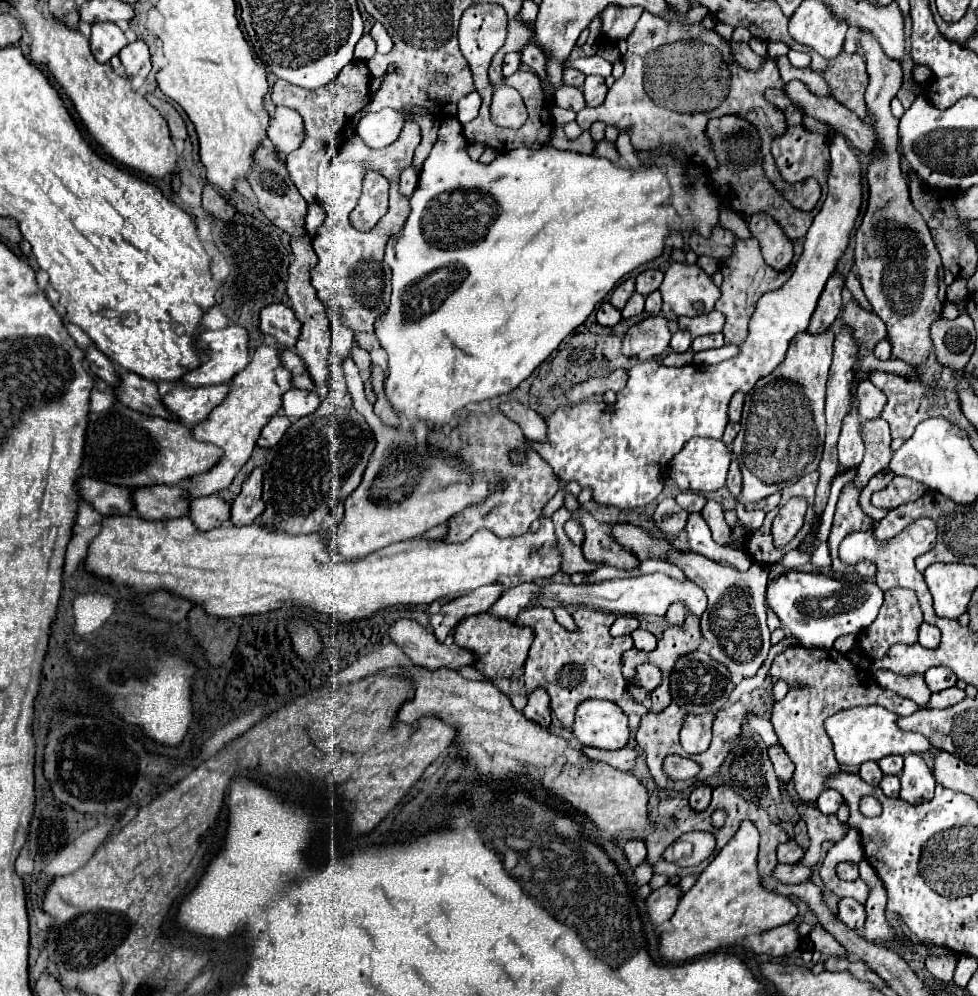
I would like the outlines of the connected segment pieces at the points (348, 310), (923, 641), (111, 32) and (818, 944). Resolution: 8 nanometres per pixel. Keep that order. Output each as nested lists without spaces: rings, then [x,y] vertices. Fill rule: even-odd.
[[[405,122],[399,138],[387,148],[365,150],[365,144],[345,144],[339,152],[339,176],[319,176],[319,186],[315,192],[315,202],[325,210],[325,222],[321,224],[313,240],[313,250],[319,262],[311,270],[311,284],[329,310],[331,306],[339,306],[343,324],[353,330],[355,342],[369,352],[379,348],[373,332],[373,322],[387,308],[391,294],[391,270],[383,260],[385,244],[389,236],[403,228],[409,216],[409,200],[401,198],[399,194],[399,174],[411,166],[413,152],[419,142],[419,124]],[[367,170],[375,170],[389,180],[389,212],[373,230],[359,232],[349,224],[349,212],[353,210],[361,194],[361,182]]]
[[[927,622],[919,626],[919,644],[925,648],[935,648],[939,644],[939,630]]]
[[[101,22],[101,24],[95,24],[91,28],[89,44],[91,44],[91,52],[93,52],[95,60],[105,64],[113,56],[117,56],[123,46],[127,46],[127,38],[117,24]]]
[[[815,926],[815,928],[809,932],[809,936],[811,936],[811,942],[813,942],[813,946],[815,946],[817,952],[821,952],[821,954],[825,954],[825,956],[845,954],[843,946],[839,946],[839,942],[835,942],[835,938],[833,938],[825,928]]]

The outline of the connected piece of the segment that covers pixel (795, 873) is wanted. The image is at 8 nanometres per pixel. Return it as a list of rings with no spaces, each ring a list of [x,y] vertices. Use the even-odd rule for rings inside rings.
[[[779,864],[773,870],[773,878],[781,884],[801,884],[813,876],[813,868],[801,864]]]

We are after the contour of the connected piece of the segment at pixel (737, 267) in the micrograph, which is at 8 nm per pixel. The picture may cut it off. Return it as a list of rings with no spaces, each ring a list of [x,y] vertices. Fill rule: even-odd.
[[[751,236],[747,240],[741,240],[741,238],[735,238],[735,246],[733,246],[733,254],[725,260],[721,260],[721,274],[723,274],[723,284],[721,284],[721,298],[717,300],[715,304],[715,310],[719,310],[721,314],[725,314],[725,326],[723,326],[723,336],[725,340],[729,340],[731,344],[741,344],[747,334],[749,334],[749,320],[755,312],[755,306],[757,306],[757,300],[769,292],[769,290],[777,290],[781,288],[787,278],[793,274],[795,270],[795,264],[797,260],[801,258],[803,254],[803,240],[797,240],[793,242],[793,248],[795,248],[795,256],[793,256],[793,262],[789,264],[787,270],[783,272],[777,272],[775,268],[771,268],[767,262],[765,262],[758,240]]]

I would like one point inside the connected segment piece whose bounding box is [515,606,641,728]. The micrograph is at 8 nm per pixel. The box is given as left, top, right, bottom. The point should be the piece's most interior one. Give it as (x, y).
(570, 667)

